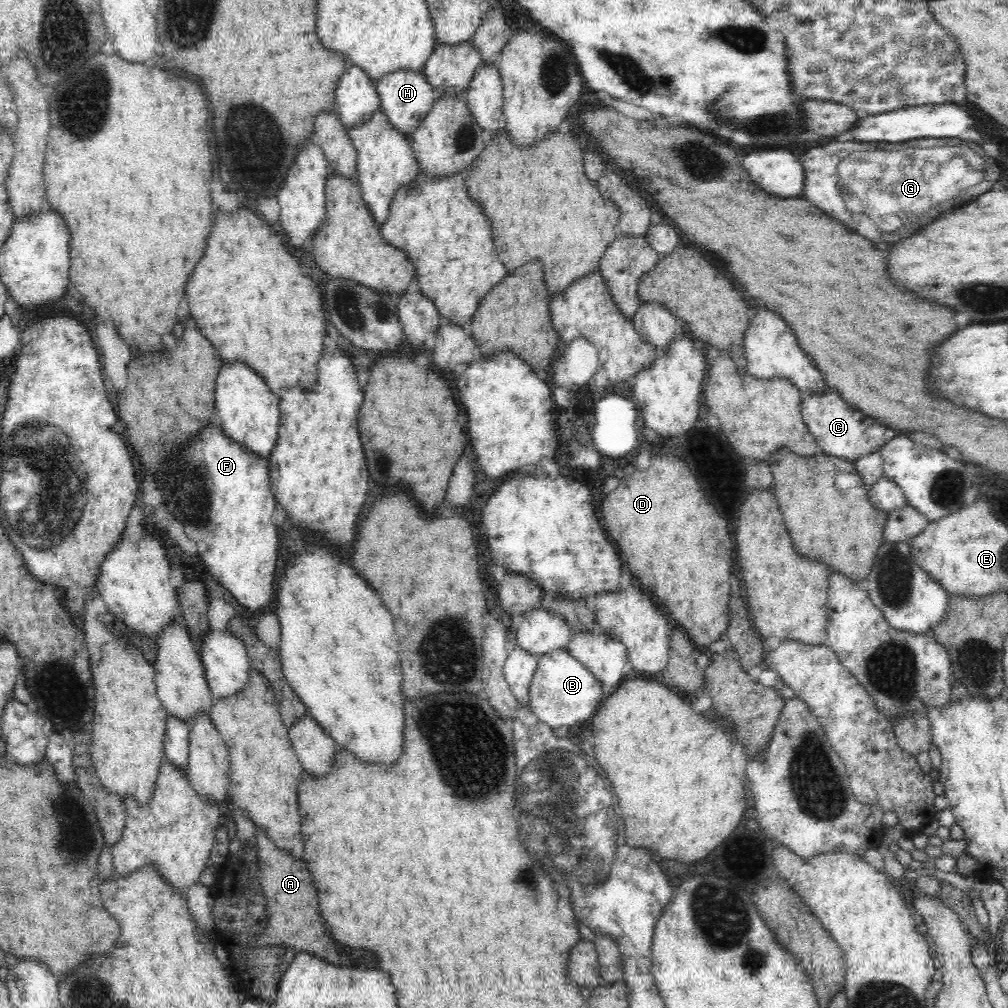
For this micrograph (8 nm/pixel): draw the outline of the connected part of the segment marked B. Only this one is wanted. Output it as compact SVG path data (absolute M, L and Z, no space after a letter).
M556 649L538 658L537 669L529 686L529 708L550 729L568 730L574 724L588 720L602 703L600 681L567 649Z

